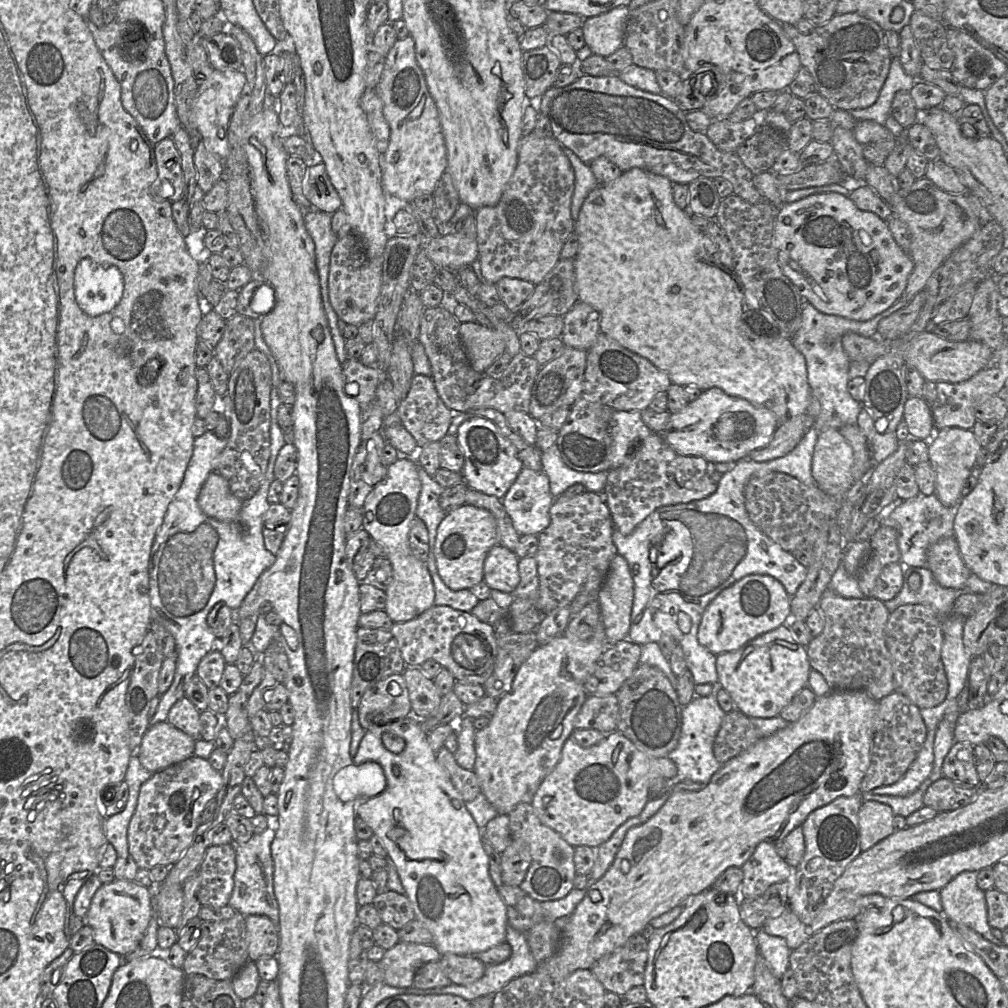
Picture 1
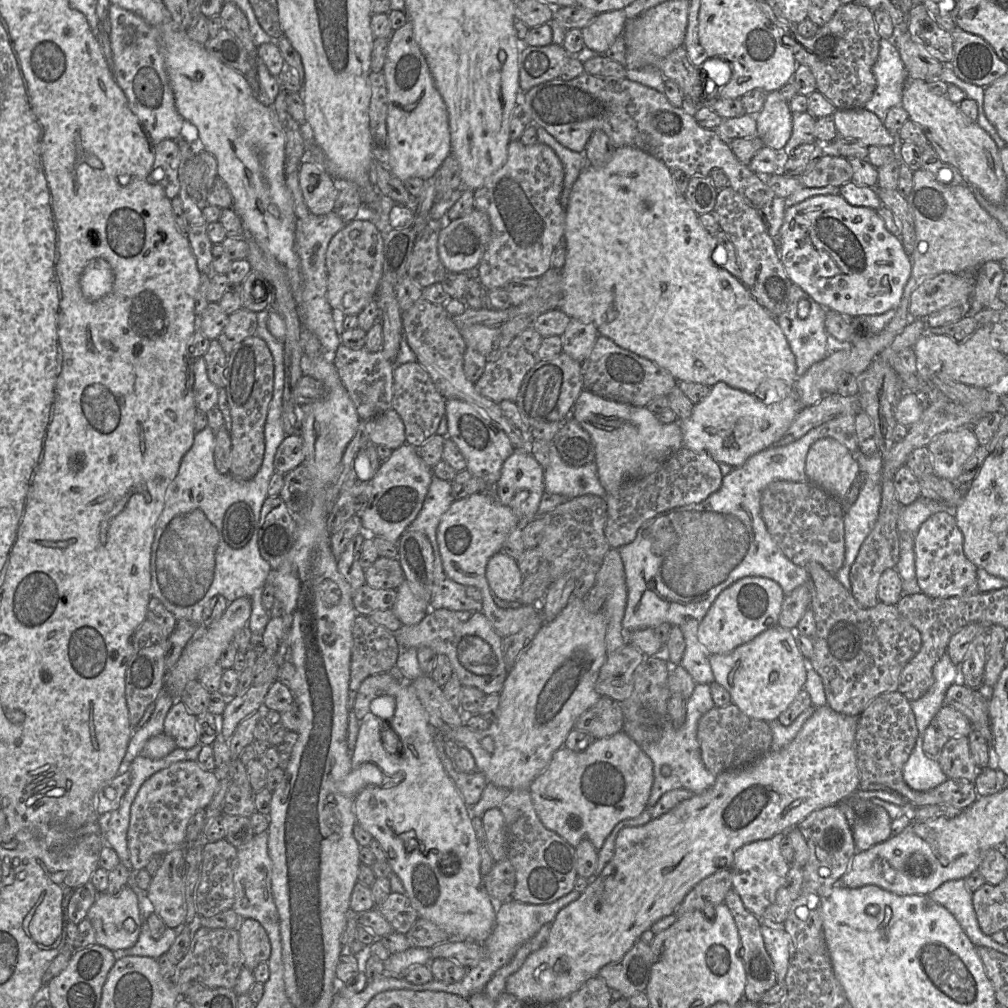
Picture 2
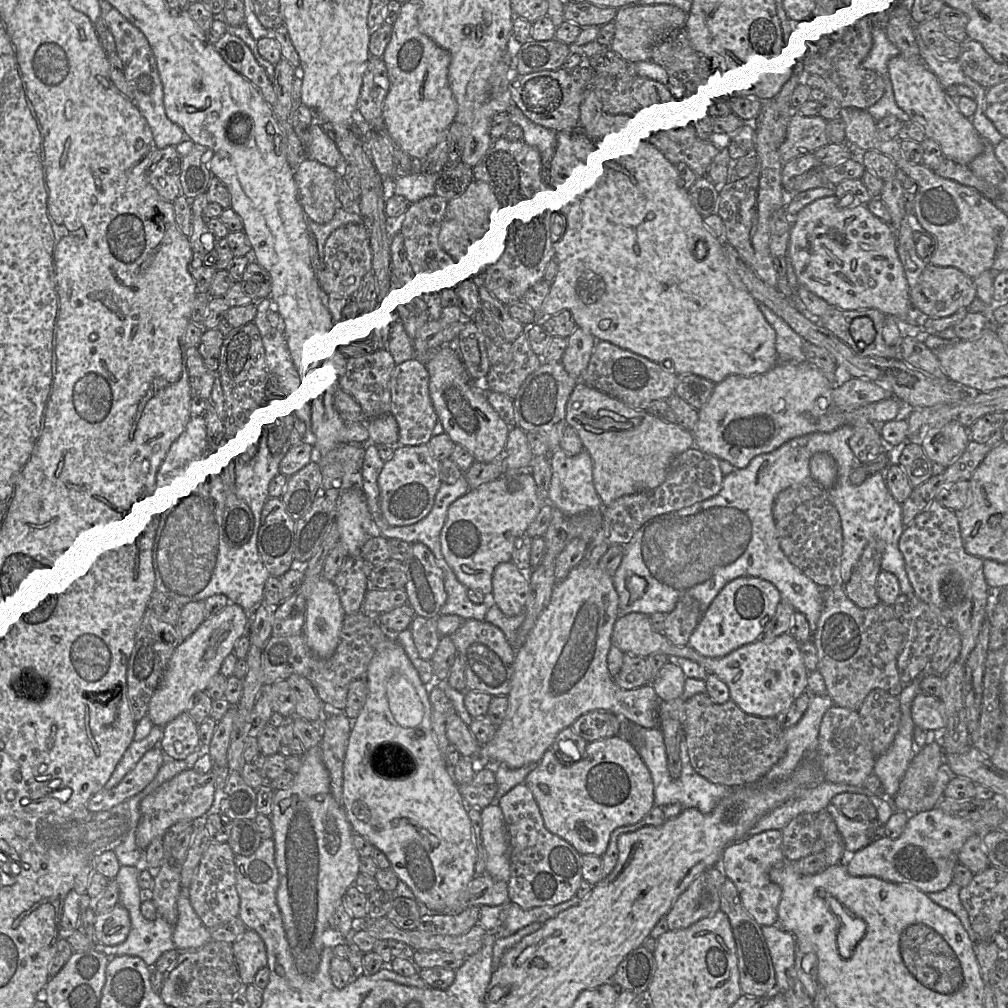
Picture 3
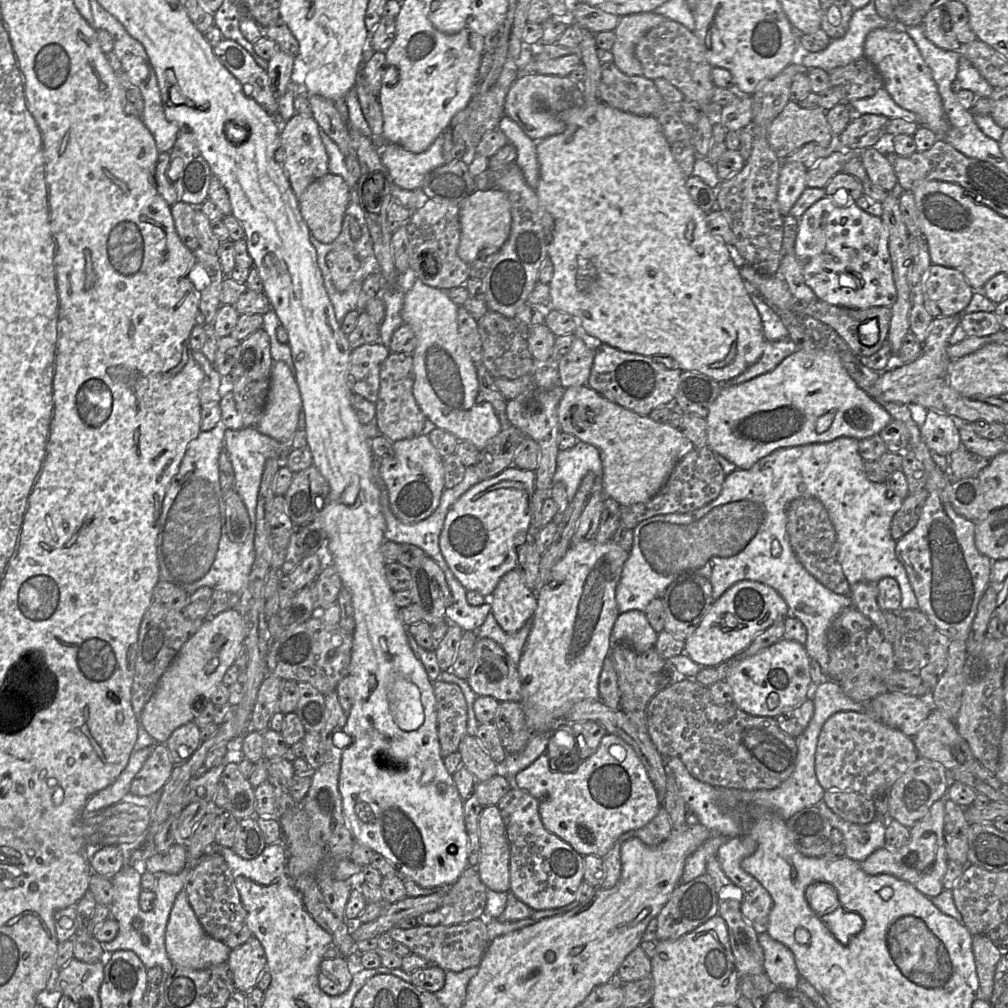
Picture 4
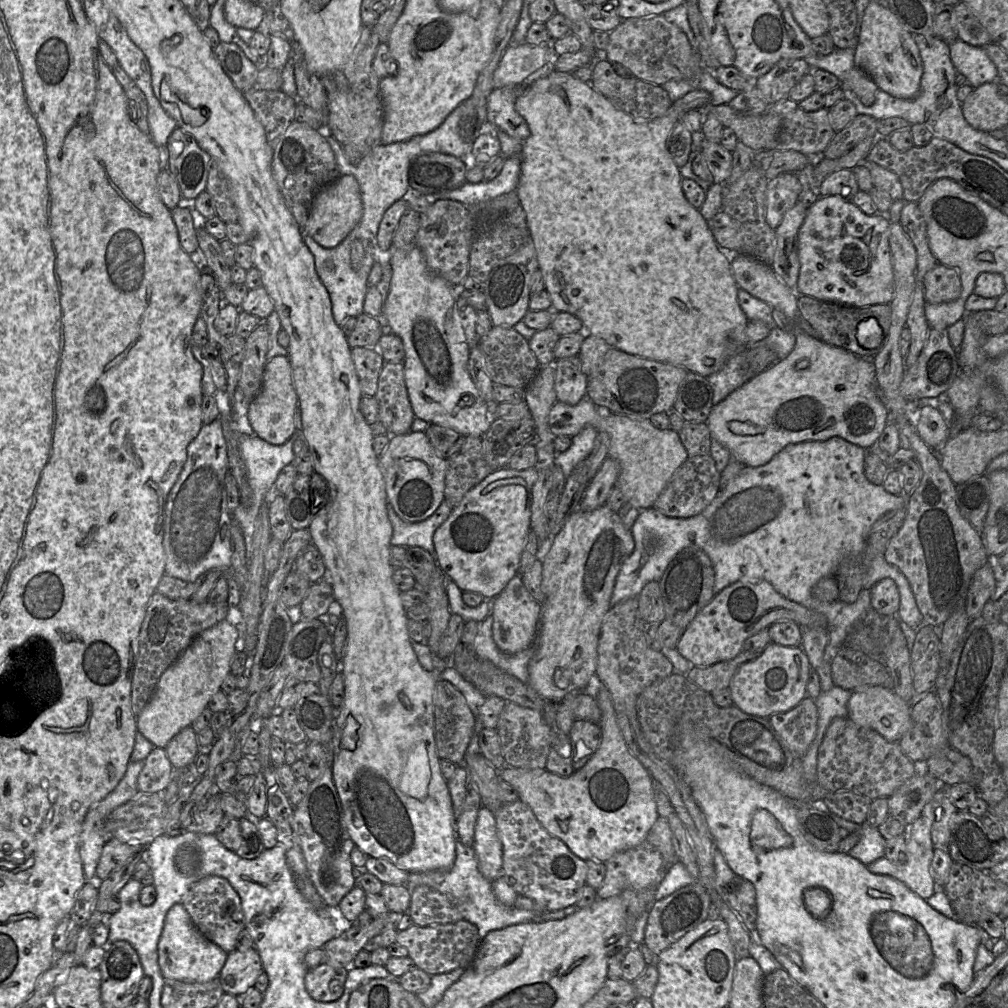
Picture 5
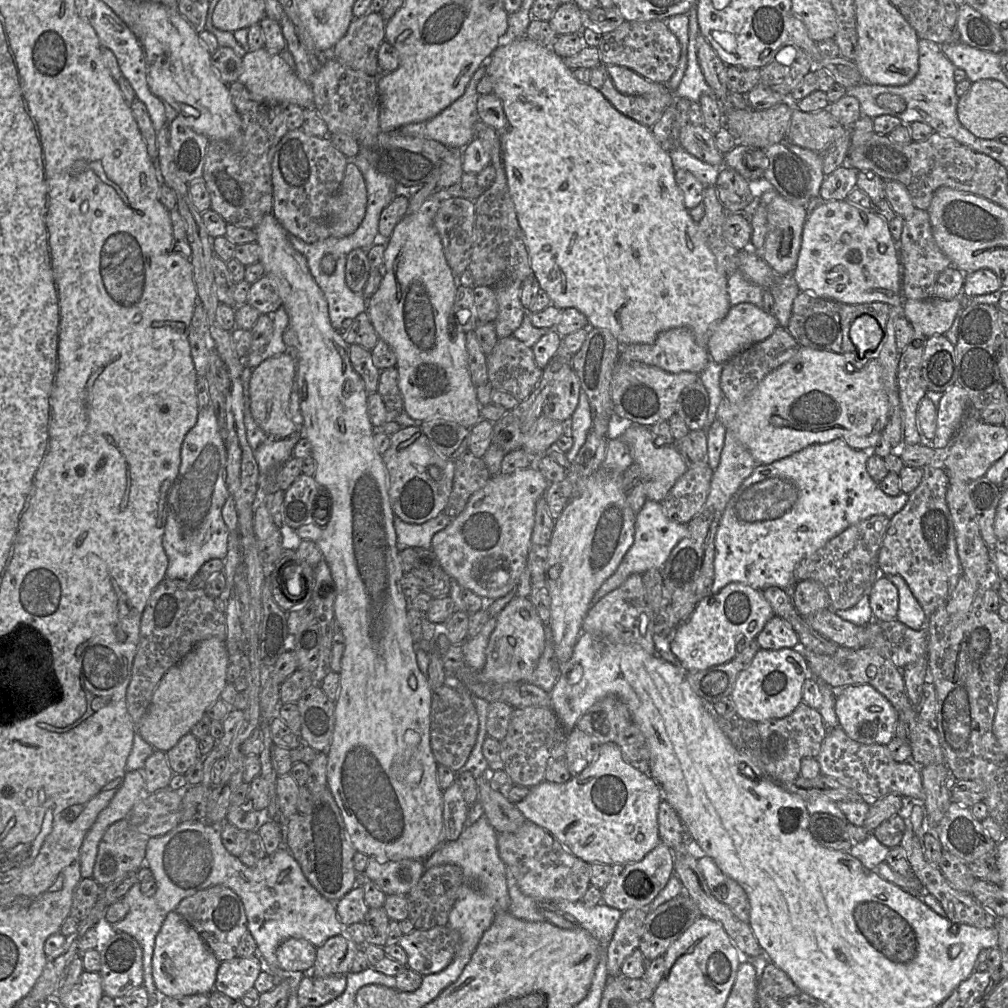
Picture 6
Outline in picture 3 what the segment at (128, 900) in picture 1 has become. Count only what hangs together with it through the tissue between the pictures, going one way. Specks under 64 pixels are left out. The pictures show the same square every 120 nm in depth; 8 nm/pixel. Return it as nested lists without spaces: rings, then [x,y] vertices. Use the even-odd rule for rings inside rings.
[[[121,904],[112,910],[95,917],[94,931],[96,942],[114,946],[123,943],[130,932],[131,919],[128,910]]]

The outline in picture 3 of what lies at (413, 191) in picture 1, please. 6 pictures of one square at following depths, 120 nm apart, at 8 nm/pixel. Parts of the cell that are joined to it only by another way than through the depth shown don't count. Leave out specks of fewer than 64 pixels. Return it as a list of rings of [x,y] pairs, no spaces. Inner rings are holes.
[[[407,1],[400,7],[382,59],[390,83],[383,103],[385,128],[413,161],[421,161],[436,145],[446,141],[455,122],[458,106],[448,81],[450,54],[421,31],[418,5]]]

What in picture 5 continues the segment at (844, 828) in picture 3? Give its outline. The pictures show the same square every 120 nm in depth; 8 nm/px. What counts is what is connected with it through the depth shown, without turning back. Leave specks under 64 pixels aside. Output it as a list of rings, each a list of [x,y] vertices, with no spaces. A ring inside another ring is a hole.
[[[823,799],[814,800],[809,805],[829,814],[839,827],[846,828],[849,832],[860,831],[860,840],[847,854],[864,865],[884,857],[886,839],[881,835],[877,827],[861,825],[833,813]]]

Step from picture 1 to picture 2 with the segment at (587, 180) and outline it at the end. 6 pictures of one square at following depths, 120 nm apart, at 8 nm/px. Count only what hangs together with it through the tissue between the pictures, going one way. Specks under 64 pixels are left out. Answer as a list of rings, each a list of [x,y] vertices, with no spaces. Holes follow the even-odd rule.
[[[532,120],[530,122],[530,125],[535,127],[537,130],[538,142],[550,146],[555,151],[555,153],[558,155],[559,159],[561,160],[561,162],[563,164],[564,180],[563,180],[563,190],[562,190],[561,196],[560,196],[560,203],[561,203],[561,206],[563,207],[563,209],[565,210],[565,216],[566,216],[566,208],[568,206],[572,187],[573,187],[575,181],[577,180],[577,178],[579,177],[580,173],[582,172],[582,170],[588,165],[588,162],[583,153],[575,152],[567,147],[563,146],[551,134],[549,134],[543,127],[540,127]]]

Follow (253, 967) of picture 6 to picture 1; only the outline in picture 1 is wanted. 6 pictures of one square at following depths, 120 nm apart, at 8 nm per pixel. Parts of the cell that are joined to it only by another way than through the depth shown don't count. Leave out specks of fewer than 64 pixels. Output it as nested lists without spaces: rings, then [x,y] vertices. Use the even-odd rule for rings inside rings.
[[[246,916],[246,940],[250,961],[276,956],[279,947],[278,927],[267,916]]]

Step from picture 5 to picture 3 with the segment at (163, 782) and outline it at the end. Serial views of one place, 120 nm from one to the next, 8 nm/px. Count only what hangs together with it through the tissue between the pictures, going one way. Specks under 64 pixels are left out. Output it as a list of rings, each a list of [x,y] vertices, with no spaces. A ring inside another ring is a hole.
[[[160,747],[148,751],[121,782],[110,790],[106,790],[102,801],[97,805],[92,798],[89,810],[93,812],[107,811],[127,799],[137,795],[149,785],[165,761],[165,754]]]

